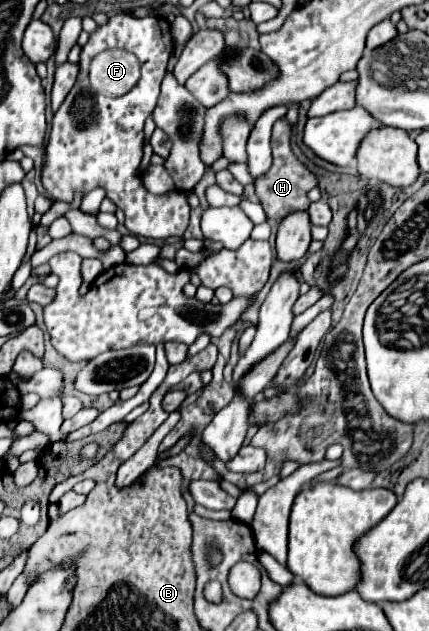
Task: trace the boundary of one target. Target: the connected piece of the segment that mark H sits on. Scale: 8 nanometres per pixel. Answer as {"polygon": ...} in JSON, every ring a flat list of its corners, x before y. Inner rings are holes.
{"polygon":[[283,119,283,121,277,121,277,125,273,127,273,137,271,137,271,147,273,147,273,165,271,169,257,177,255,181,255,191,257,191,257,197,259,201,263,201,263,209,267,213,269,219,273,221,281,221,285,219,287,215,295,213,295,211,307,211,309,209,309,199,307,199,307,191,313,189,317,185,317,177,313,173,309,173,299,161,297,157,293,155,291,151,291,143,289,143,289,135,291,135,291,127,289,123]]}

